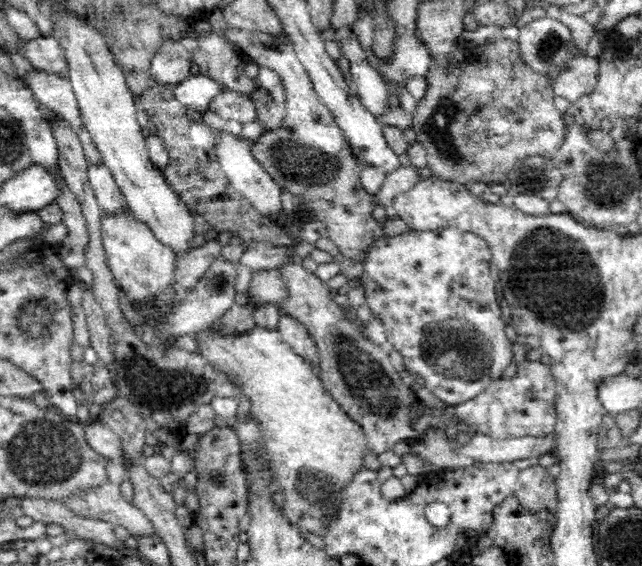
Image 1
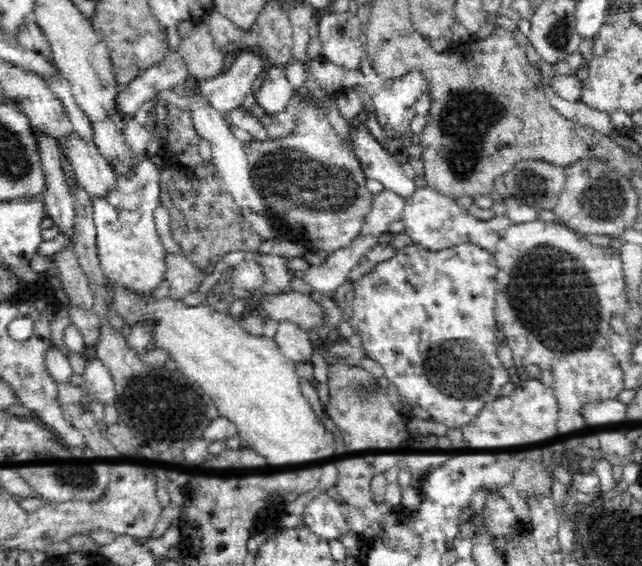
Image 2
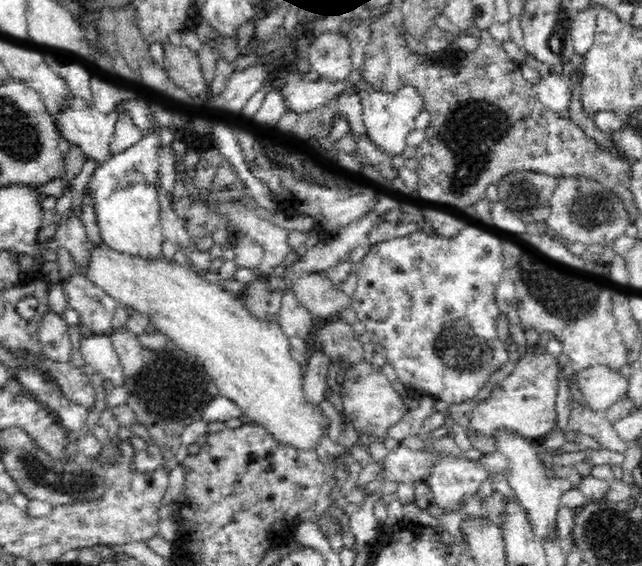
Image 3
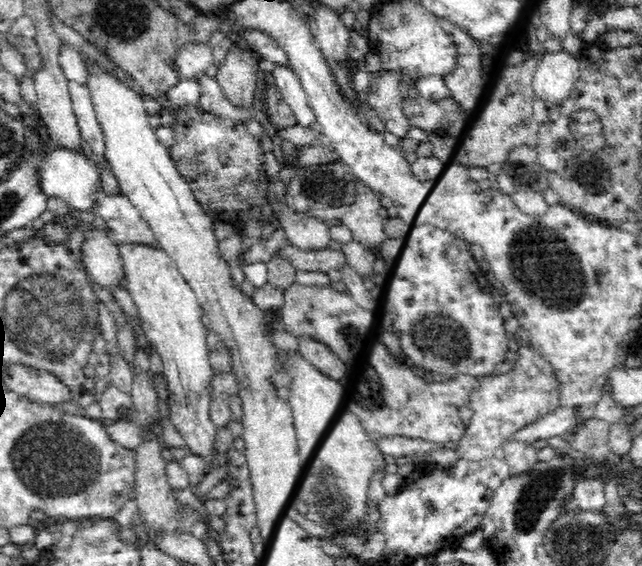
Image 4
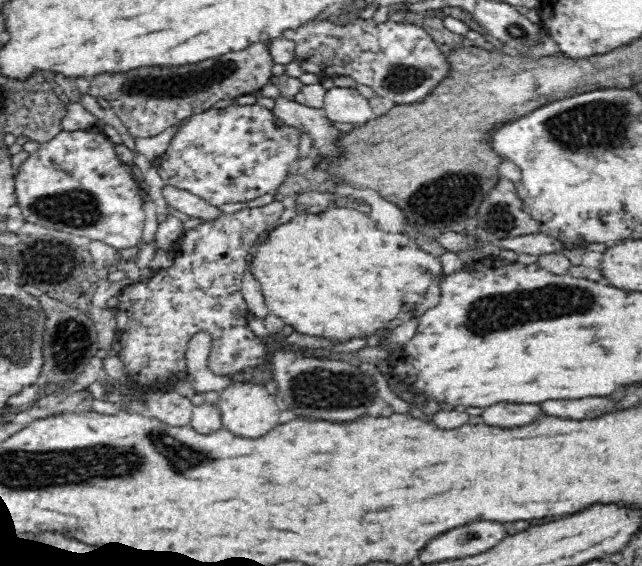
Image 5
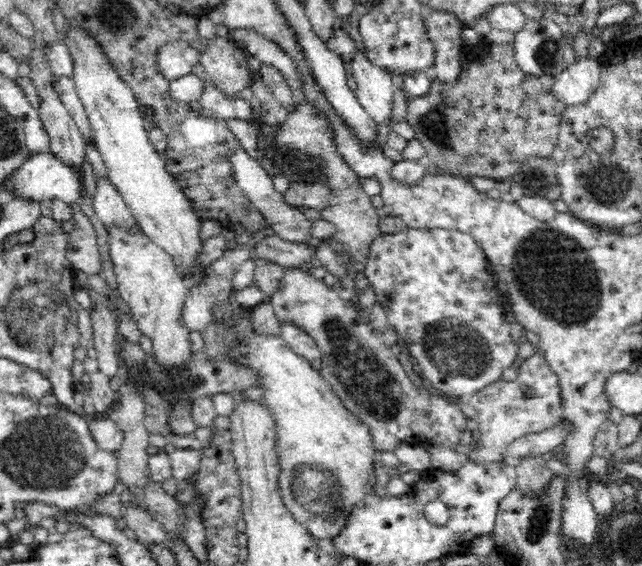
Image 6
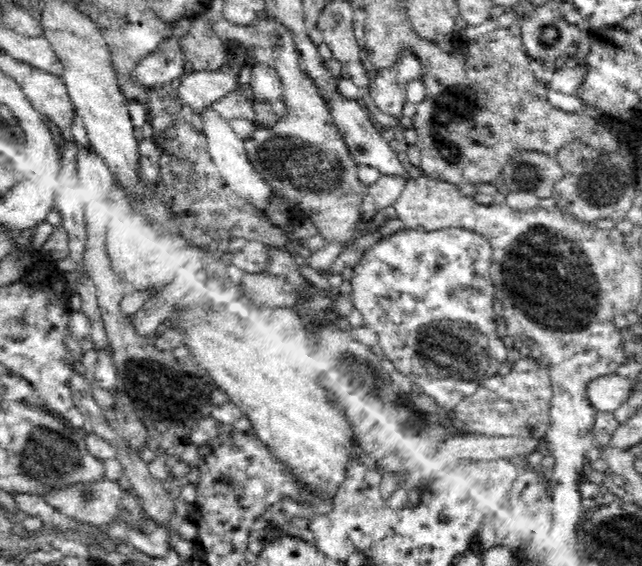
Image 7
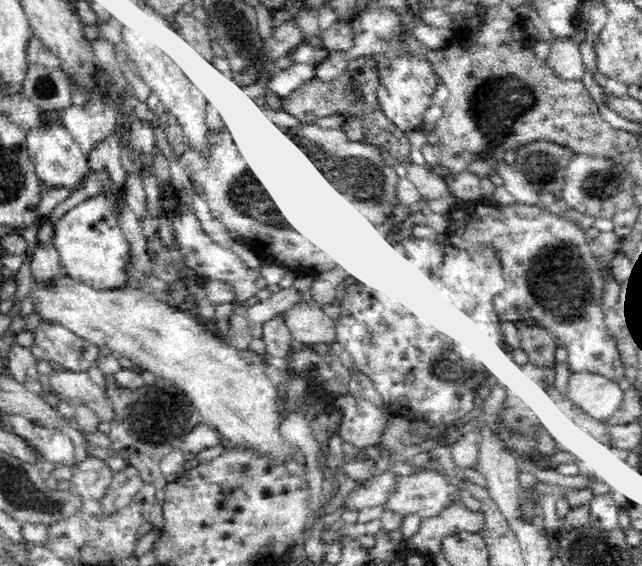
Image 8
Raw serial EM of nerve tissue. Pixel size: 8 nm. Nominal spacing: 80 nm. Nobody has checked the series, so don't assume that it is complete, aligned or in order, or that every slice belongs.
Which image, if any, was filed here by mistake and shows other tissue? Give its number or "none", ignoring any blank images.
5

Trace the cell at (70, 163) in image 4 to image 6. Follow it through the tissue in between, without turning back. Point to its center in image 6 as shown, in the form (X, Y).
(44, 177)

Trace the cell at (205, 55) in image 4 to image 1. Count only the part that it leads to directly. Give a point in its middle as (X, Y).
(172, 65)

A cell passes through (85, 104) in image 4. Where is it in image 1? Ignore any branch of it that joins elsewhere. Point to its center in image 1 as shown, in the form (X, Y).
(57, 93)

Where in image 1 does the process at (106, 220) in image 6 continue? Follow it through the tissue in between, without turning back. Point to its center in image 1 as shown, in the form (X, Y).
(109, 196)

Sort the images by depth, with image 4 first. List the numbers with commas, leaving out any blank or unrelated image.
4, 6, 1, 7, 2, 3, 8

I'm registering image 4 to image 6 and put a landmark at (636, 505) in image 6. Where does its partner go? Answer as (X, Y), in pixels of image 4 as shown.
(627, 500)

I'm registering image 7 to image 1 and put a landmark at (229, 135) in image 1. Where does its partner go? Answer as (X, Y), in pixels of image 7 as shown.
(224, 132)

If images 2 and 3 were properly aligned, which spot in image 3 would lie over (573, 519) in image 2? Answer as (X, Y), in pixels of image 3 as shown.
(577, 518)

